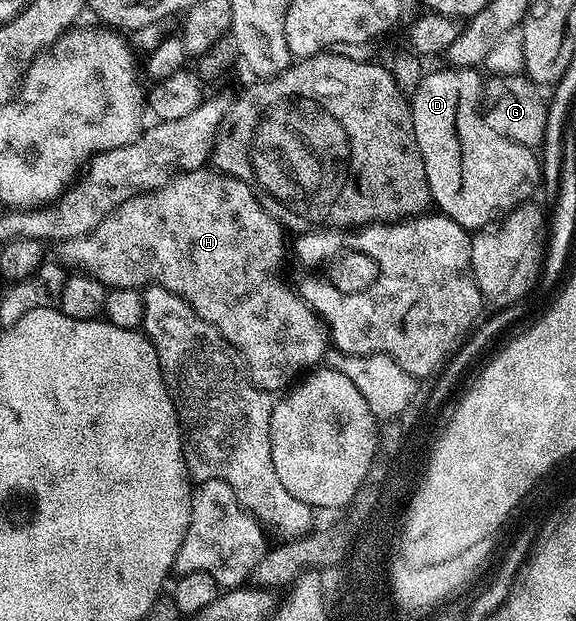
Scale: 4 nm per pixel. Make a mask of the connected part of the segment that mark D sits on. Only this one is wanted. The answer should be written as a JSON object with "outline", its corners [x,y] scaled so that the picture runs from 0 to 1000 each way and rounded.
{"outline":[[[776,108],[778,111],[757,111],[738,116],[733,134],[726,137],[726,147],[712,153],[712,174],[715,177],[715,196],[719,198],[719,217],[726,230],[726,243],[733,250],[733,262],[740,269],[740,288],[743,300],[750,309],[750,324],[759,330],[762,341],[769,348],[788,353],[788,359],[795,359],[806,369],[814,372],[832,372],[842,366],[852,364],[856,359],[866,357],[882,348],[891,337],[898,337],[901,330],[922,325],[924,317],[932,314],[939,303],[939,254],[932,251],[922,240],[915,240],[910,233],[892,230],[885,224],[878,224],[872,217],[865,217],[865,211],[858,211],[858,205],[847,201],[847,190],[837,180],[837,164],[840,159],[842,126],[833,126],[825,110],[800,111],[797,108]]]}

